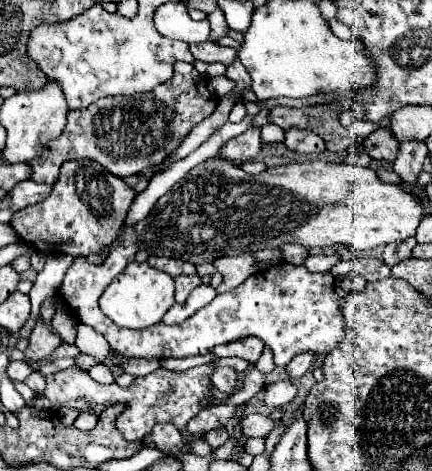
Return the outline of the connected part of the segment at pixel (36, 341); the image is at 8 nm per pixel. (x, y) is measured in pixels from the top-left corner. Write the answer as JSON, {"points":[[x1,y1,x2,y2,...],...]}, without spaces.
{"points":[[41,318,37,320,37,326,29,338,29,348,25,350,25,360,29,362,37,362,47,358,57,346,61,344,61,338,41,322]]}

